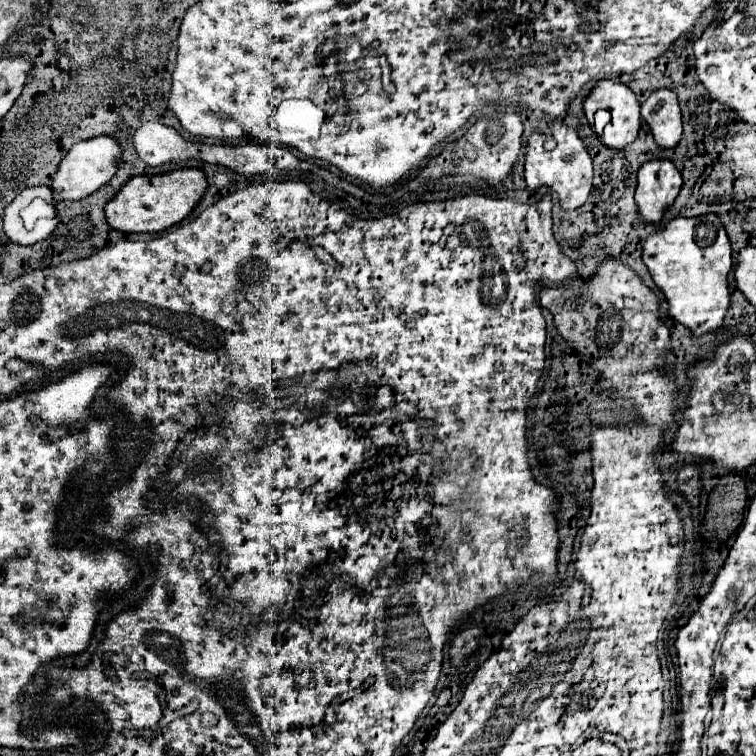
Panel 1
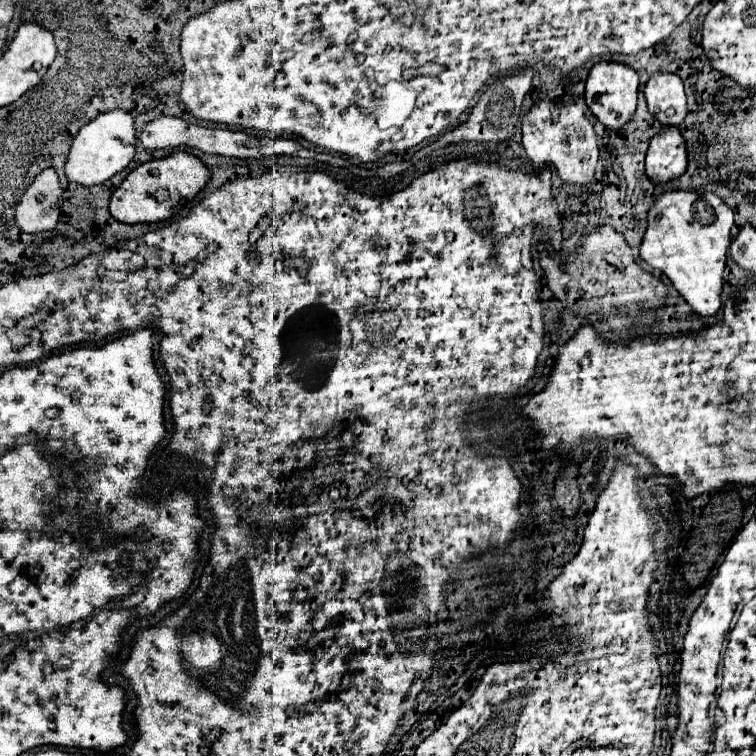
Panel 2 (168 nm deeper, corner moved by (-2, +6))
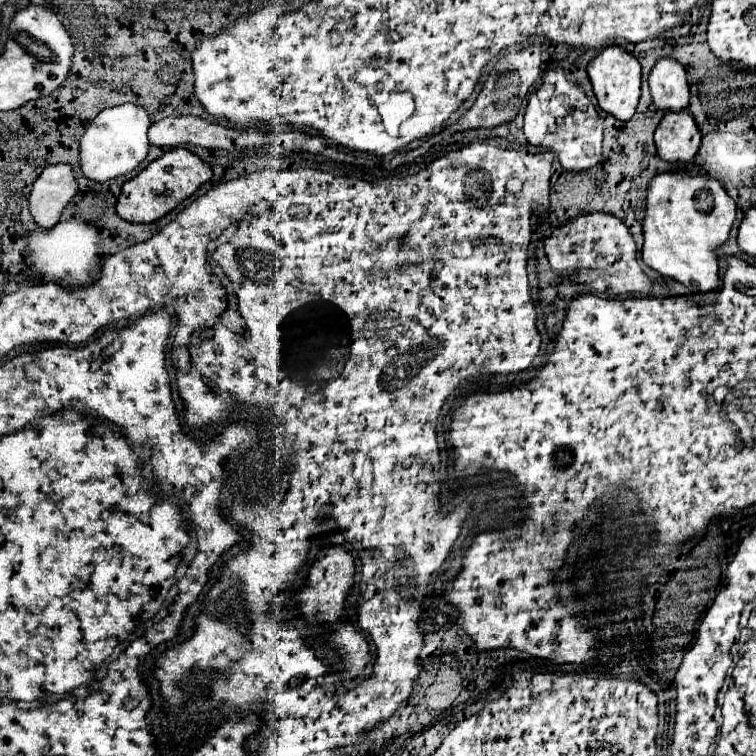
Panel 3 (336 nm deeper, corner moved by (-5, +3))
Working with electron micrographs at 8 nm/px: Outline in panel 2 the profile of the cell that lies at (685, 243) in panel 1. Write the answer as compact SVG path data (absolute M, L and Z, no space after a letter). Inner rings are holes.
M666 191L648 209L648 229L640 245L640 259L660 269L698 315L714 315L722 305L722 273L732 225L734 213L718 195L710 191Z

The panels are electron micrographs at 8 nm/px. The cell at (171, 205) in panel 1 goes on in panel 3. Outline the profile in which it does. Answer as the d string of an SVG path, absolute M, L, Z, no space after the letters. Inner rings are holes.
M185 148L169 150L161 158L153 160L141 174L123 184L117 200L117 214L127 222L155 222L175 210L183 200L193 196L201 184L211 180L211 176L213 172L209 164L205 164L197 154Z

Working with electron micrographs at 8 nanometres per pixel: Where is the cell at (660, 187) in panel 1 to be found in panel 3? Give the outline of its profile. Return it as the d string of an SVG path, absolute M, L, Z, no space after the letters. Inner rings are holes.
M687 110L683 114L665 114L655 130L657 154L671 164L691 162L699 150L699 142L699 128Z

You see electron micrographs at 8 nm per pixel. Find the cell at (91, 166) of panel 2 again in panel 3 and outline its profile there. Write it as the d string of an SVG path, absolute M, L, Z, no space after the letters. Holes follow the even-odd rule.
M121 104L113 108L101 110L95 120L87 126L79 146L79 162L81 162L81 172L85 178L95 180L95 182L107 182L119 176L129 174L135 170L147 156L147 128L151 126L151 118L147 110L141 106L131 106L131 104Z

